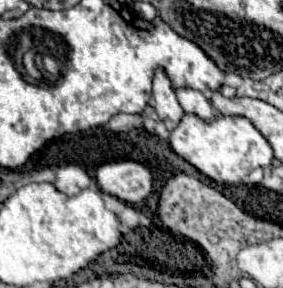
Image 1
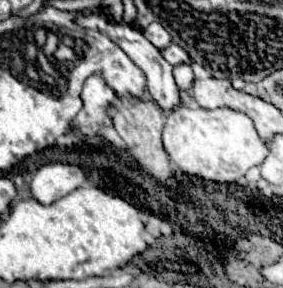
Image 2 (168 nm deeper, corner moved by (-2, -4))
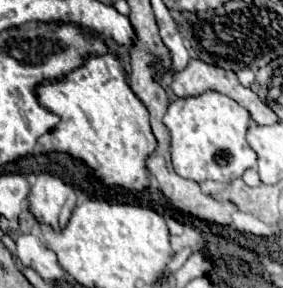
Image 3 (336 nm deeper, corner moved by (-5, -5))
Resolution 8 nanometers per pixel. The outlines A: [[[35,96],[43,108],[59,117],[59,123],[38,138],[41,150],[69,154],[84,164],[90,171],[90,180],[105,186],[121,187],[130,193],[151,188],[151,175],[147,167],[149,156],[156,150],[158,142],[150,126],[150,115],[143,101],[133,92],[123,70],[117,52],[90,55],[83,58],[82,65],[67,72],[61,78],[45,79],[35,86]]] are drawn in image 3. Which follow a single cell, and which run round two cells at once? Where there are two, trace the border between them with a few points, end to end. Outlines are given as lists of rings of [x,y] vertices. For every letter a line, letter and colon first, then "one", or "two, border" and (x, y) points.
A: one

